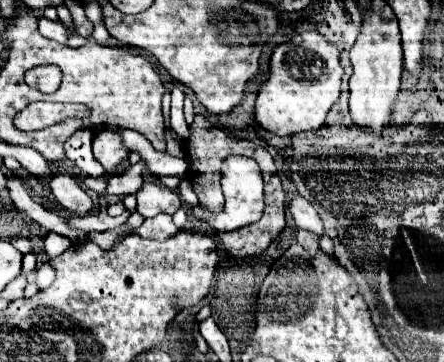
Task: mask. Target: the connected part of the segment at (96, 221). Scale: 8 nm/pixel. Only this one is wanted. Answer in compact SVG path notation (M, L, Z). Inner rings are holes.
M99 211L99 213L91 213L91 215L85 215L85 225L89 231L111 231L115 229L113 225L123 225L125 223L125 217L129 217L129 211L125 211L123 215L119 217L111 217L107 215L107 211Z

